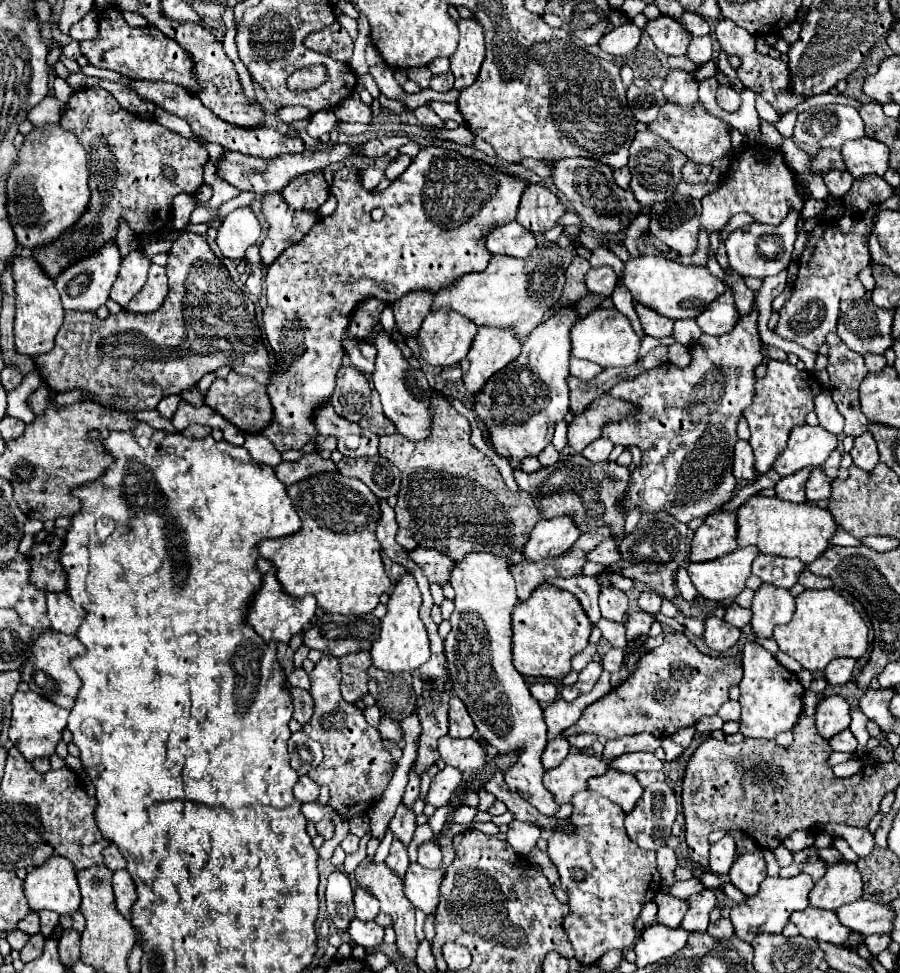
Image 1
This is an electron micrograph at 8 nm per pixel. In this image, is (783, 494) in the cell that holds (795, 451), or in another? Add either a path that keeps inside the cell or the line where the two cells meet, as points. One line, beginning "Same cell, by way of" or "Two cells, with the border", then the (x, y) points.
Two cells, with the border (782, 477), (795, 474), (796, 472), (801, 471), (801, 469), (805, 467), (816, 468)

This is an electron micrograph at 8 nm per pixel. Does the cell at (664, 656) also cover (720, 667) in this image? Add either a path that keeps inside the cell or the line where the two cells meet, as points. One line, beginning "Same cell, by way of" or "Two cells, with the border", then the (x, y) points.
Same cell, by way of (692, 659)

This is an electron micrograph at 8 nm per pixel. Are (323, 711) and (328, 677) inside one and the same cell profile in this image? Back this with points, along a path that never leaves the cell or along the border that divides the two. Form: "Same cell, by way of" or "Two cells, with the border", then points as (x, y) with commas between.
Same cell, by way of (323, 708)

